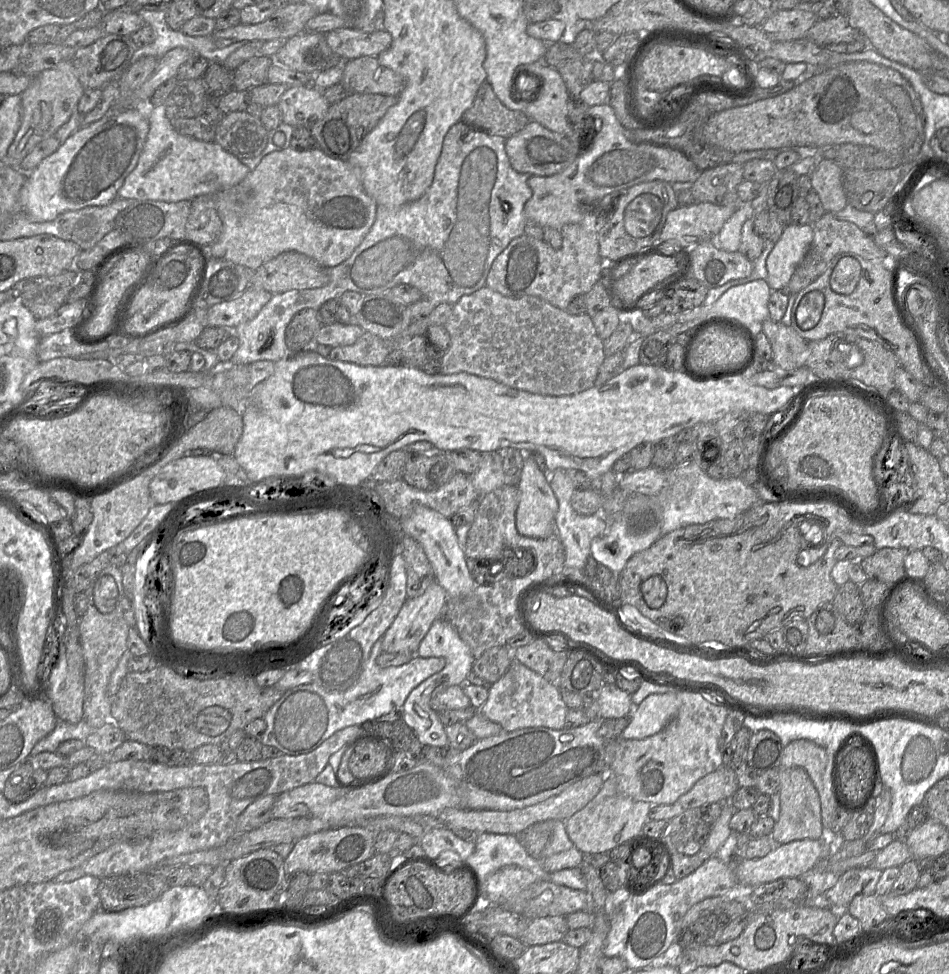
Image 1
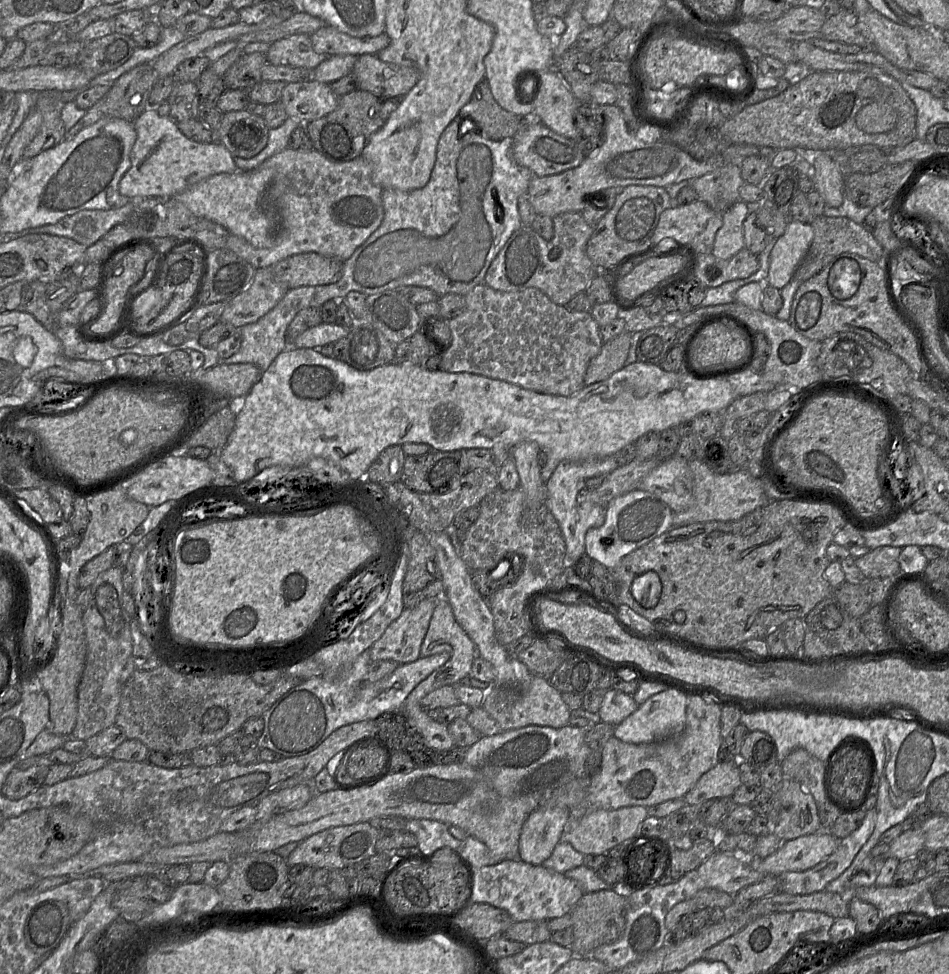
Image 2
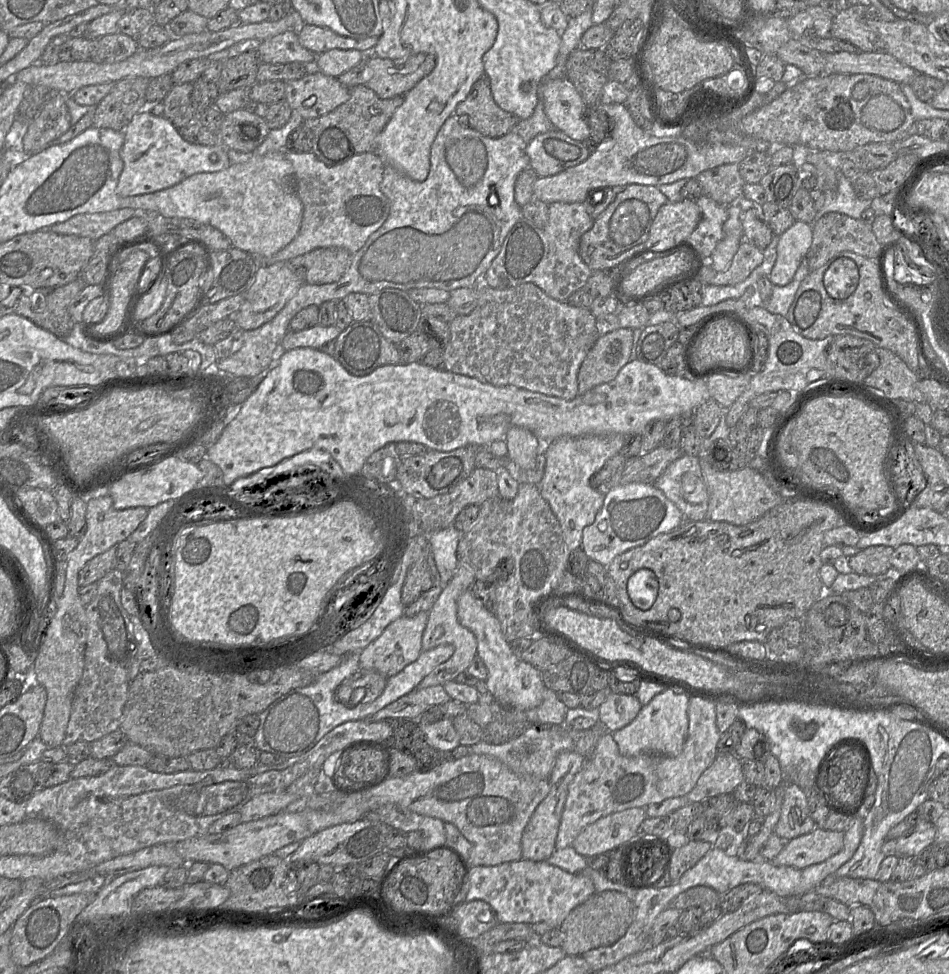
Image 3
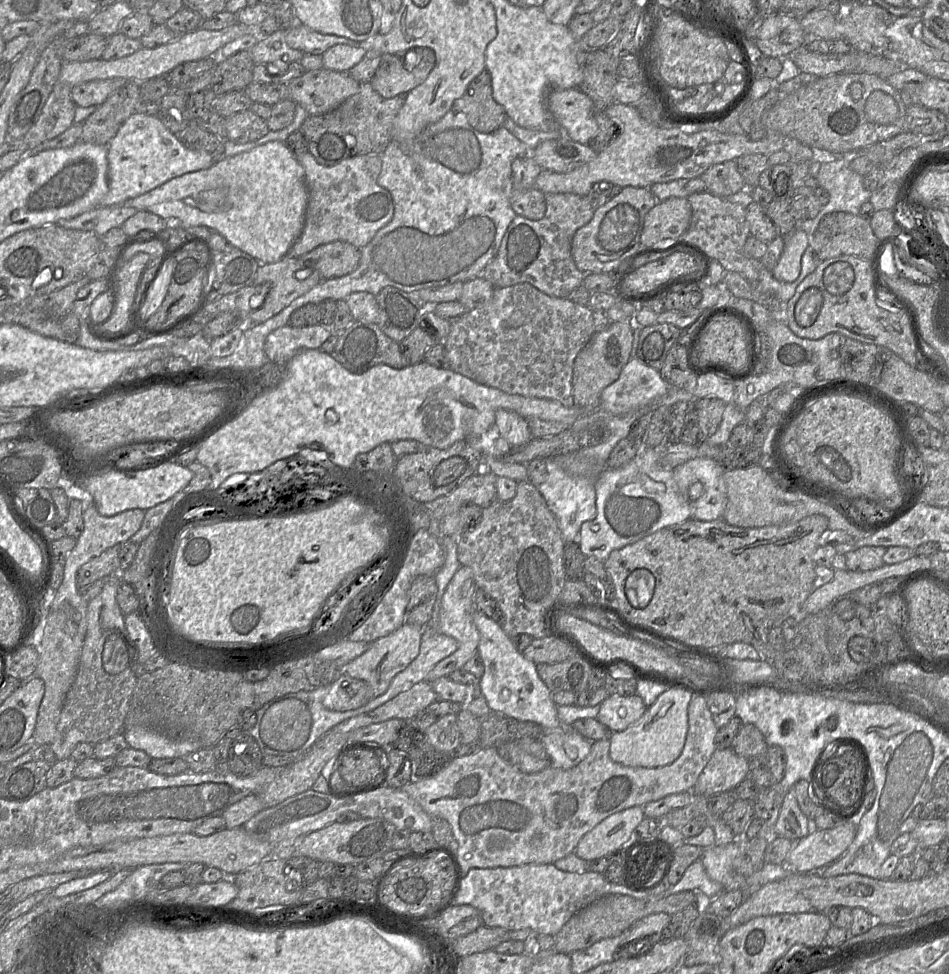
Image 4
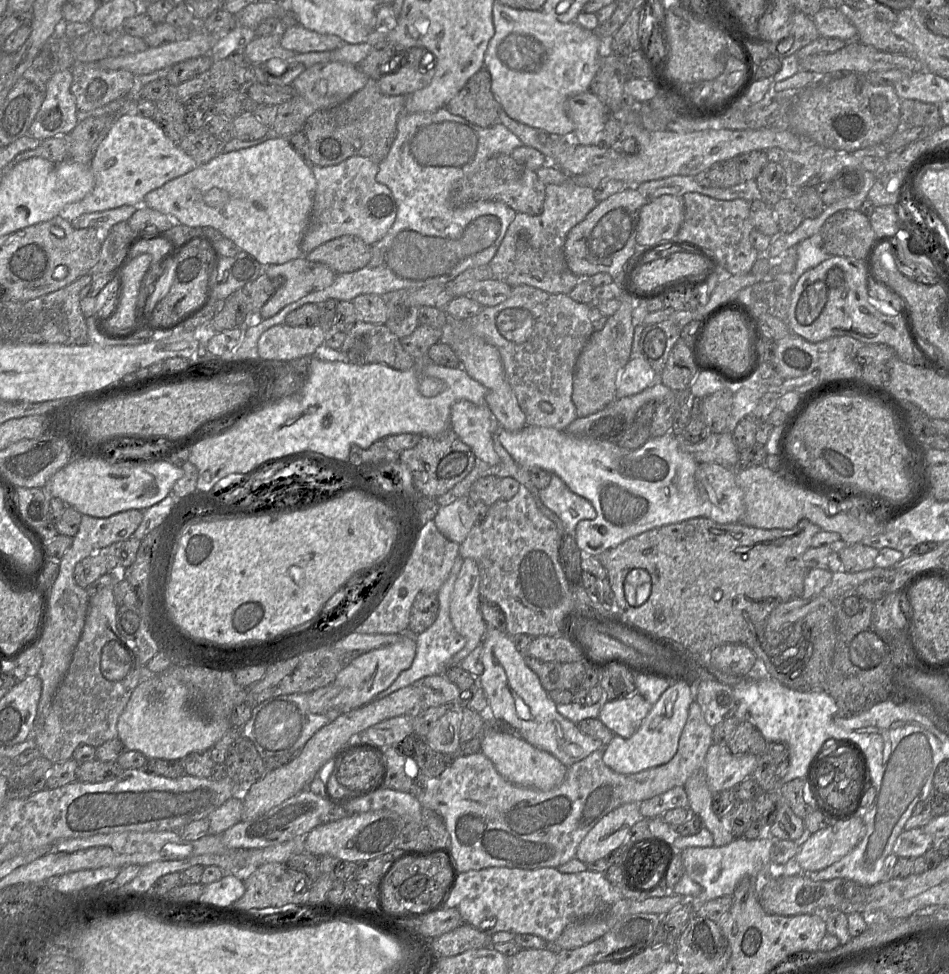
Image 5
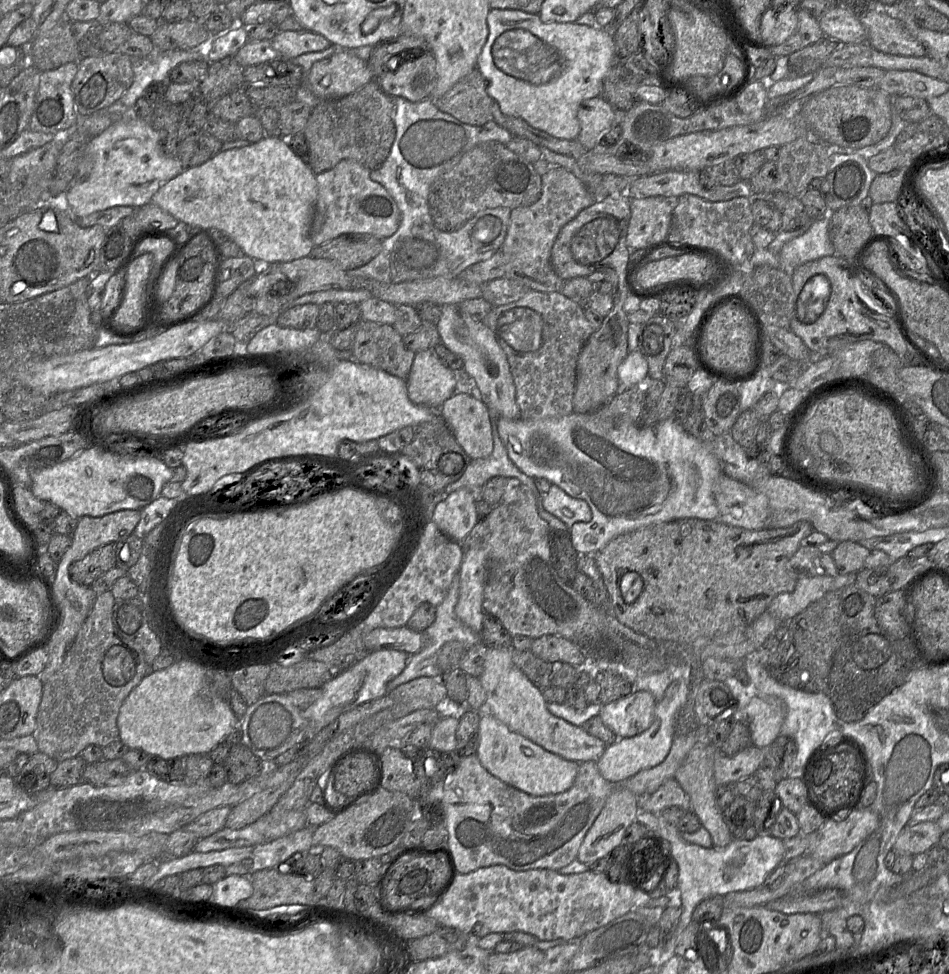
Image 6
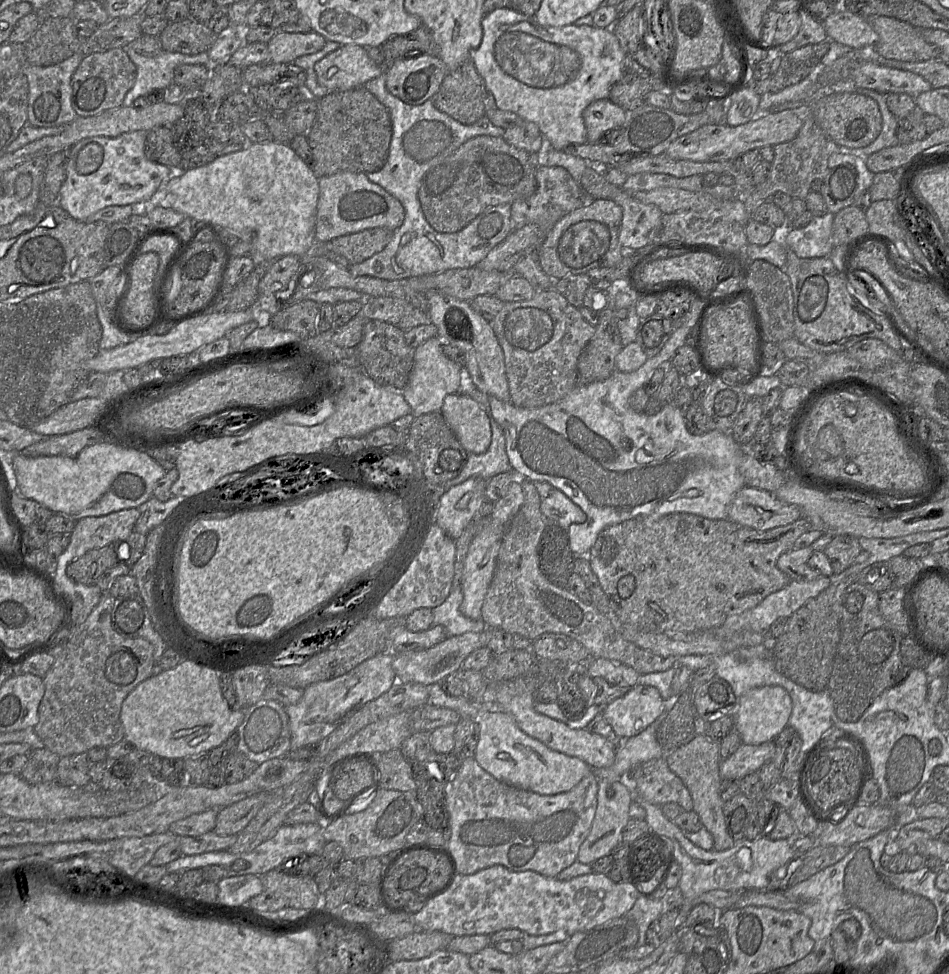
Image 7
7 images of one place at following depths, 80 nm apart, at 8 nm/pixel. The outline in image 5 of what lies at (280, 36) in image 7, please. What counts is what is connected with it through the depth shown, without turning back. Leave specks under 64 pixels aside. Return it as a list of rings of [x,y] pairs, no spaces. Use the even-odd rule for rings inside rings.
[[[301,24],[281,32],[281,46],[297,54],[332,51],[344,44],[336,35],[320,34]]]

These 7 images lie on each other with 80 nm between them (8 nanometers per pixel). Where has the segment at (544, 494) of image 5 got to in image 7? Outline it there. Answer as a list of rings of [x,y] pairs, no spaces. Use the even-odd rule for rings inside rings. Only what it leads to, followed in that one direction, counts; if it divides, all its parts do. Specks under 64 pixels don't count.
[[[556,488],[542,499],[541,512],[549,522],[566,530],[572,523],[584,523],[587,519],[585,512]]]

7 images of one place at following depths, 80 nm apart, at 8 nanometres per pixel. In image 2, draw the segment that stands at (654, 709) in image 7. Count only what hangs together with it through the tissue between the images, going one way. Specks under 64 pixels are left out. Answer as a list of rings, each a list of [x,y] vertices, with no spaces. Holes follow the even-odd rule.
[[[612,687],[604,691],[602,696],[603,701],[598,711],[601,722],[617,726],[638,708],[632,695]]]

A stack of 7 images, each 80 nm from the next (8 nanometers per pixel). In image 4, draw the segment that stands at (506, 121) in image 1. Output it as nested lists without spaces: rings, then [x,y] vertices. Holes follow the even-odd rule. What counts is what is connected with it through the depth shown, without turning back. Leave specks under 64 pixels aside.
[[[486,69],[468,85],[463,96],[453,102],[451,111],[465,114],[469,124],[482,133],[497,130],[507,118],[505,109],[492,96],[492,78]]]

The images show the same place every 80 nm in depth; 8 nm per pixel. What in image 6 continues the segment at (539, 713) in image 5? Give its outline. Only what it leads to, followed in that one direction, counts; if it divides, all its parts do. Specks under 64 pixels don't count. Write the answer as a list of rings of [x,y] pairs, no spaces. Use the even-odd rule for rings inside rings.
[[[511,647],[489,648],[479,677],[486,693],[484,709],[496,719],[545,750],[566,760],[582,763],[597,762],[607,744],[588,734],[581,726],[575,726],[551,714],[539,687],[534,685],[512,661]]]

